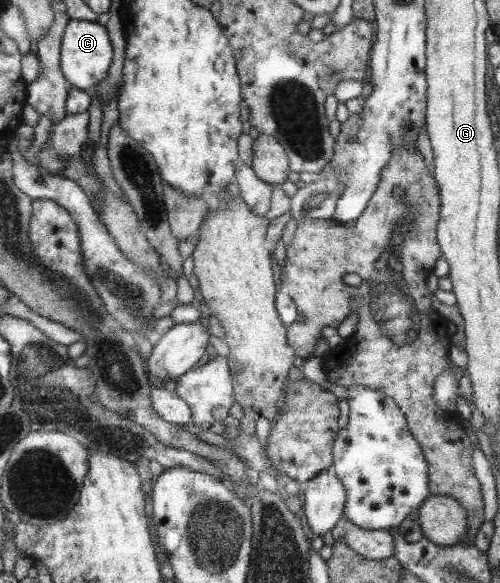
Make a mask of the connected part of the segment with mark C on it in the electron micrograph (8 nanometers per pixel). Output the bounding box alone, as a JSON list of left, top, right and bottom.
[60,19,114,92]

